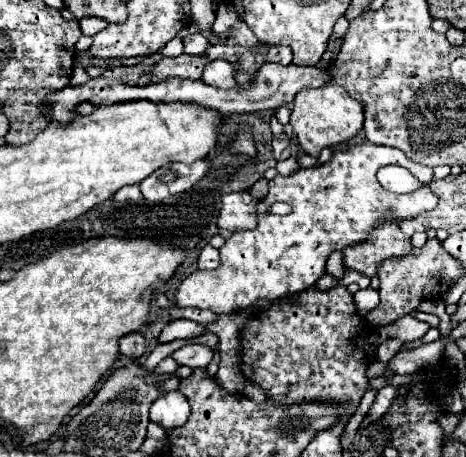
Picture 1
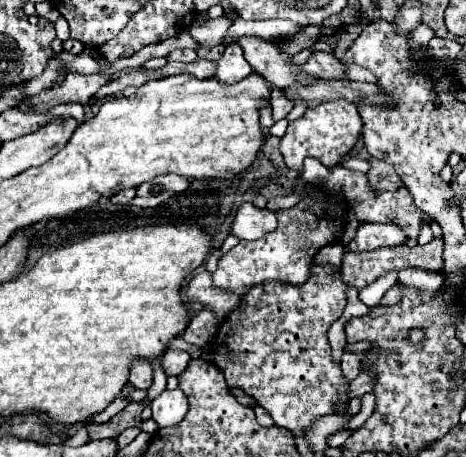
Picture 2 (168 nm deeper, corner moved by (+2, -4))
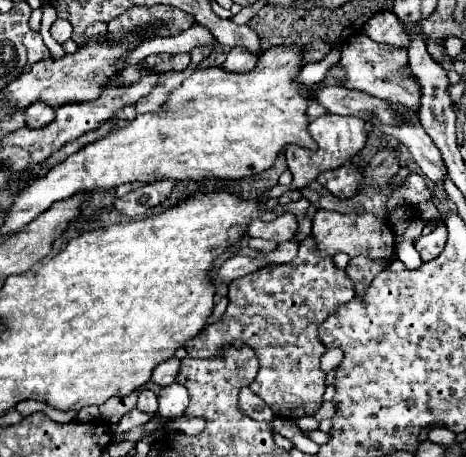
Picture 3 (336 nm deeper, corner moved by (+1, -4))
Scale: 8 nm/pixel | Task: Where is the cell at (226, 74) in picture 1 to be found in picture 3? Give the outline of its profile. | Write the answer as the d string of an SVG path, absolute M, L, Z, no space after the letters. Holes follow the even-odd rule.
M232 48L230 54L226 56L226 62L222 64L222 68L232 74L246 74L254 68L256 62L258 62L258 58L252 52L248 52L246 48Z

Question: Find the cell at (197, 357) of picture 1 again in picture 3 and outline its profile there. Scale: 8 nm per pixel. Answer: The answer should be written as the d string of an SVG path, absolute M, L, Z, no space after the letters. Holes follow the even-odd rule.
M172 356L170 360L164 360L162 364L158 364L152 372L152 380L160 386L170 386L176 380L176 374L180 370L180 360L176 356Z

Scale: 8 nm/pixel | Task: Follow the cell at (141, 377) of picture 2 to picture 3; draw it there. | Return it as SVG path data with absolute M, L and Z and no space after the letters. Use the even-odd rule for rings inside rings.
M140 390L138 394L138 408L150 414L156 414L158 408L158 396L152 390Z

